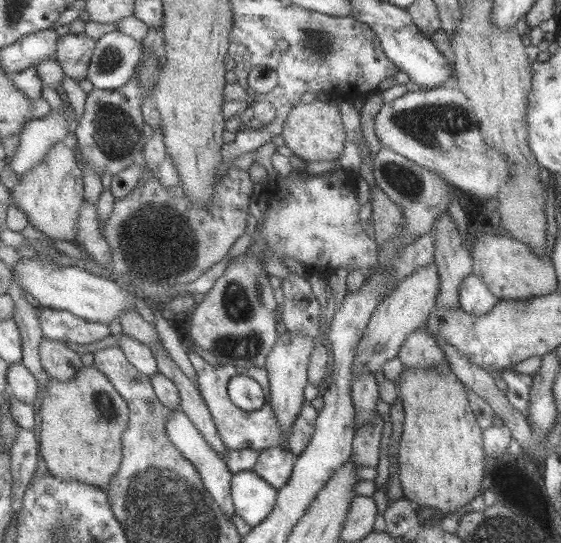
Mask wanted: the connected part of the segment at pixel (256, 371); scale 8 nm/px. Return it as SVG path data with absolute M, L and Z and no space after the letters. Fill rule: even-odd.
M187 349L186 354L197 376L197 379L195 379L196 388L199 390L200 396L204 399L214 426L216 427L219 439L224 443L227 450L249 448L260 452L262 449L277 447L282 443L282 439L284 439L282 429L278 426L269 401L270 387L268 386L268 375L262 367L240 369L233 364L211 366L193 350ZM239 373L254 379L262 388L264 402L261 408L253 411L243 411L230 403L225 387L227 381L229 381L233 375Z

